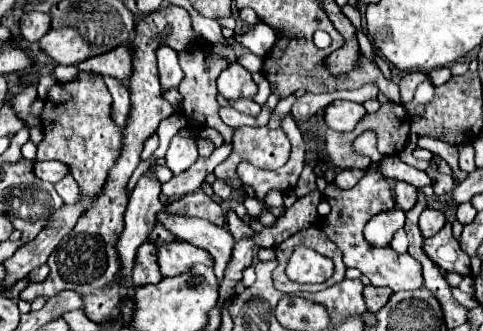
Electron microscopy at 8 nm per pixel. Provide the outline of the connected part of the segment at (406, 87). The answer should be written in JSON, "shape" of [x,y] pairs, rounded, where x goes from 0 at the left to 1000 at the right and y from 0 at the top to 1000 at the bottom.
{"shape":[[[849,218],[849,224],[841,224],[841,230],[828,242],[828,254],[824,254],[824,260],[828,260],[832,308],[853,302],[857,272],[861,272],[865,254],[874,254],[874,248],[894,248],[894,242],[890,242],[890,230],[878,224],[878,218]]]}

